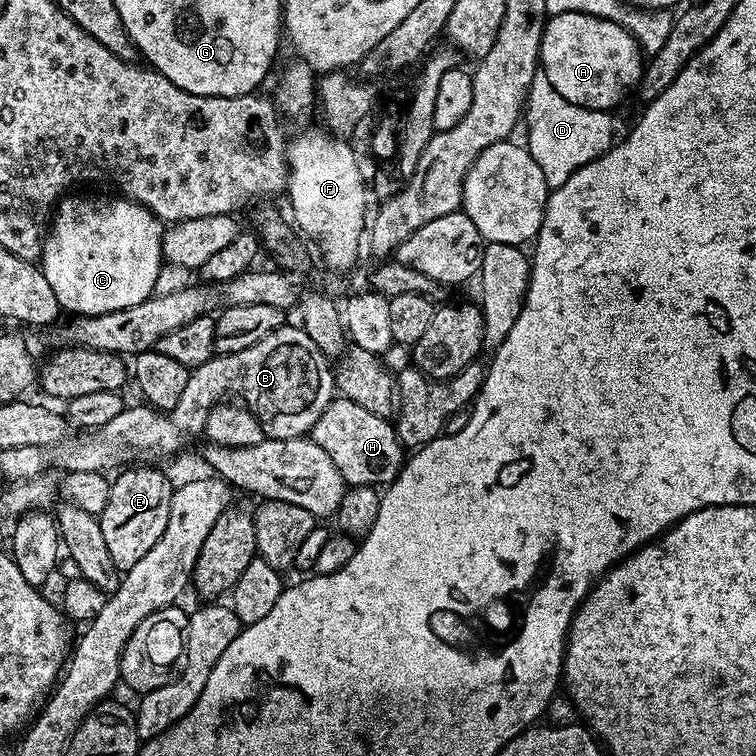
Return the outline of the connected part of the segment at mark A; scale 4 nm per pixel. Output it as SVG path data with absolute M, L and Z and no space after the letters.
M558 12L547 17L544 25L544 33L542 34L542 42L540 43L540 63L543 79L550 82L550 86L554 86L554 90L558 90L558 94L562 94L562 98L566 102L574 102L583 108L593 108L599 112L612 110L612 107L627 94L628 91L635 89L640 83L640 78L644 74L644 66L646 63L645 53L642 51L640 43L633 38L629 32L620 24L615 24L612 20L603 20L600 16L591 16L585 12Z

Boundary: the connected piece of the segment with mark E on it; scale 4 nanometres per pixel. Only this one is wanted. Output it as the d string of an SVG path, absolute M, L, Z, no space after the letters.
M128 466L119 473L117 480L110 483L110 498L106 498L106 506L102 510L99 522L102 526L102 538L106 538L106 550L110 552L110 562L123 574L129 572L137 562L146 558L150 550L154 550L154 542L162 538L166 530L166 522L170 518L170 502L174 484L168 481L164 472L159 472L156 466Z

